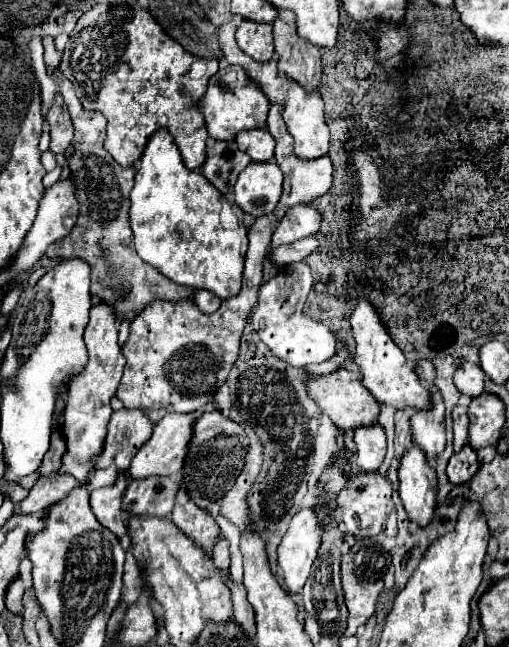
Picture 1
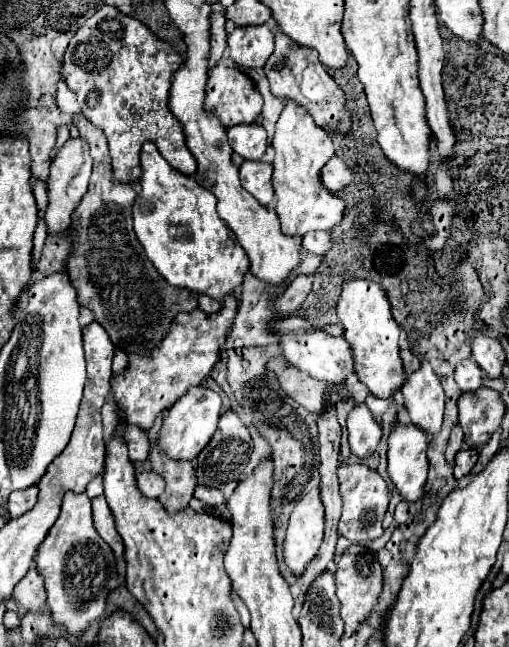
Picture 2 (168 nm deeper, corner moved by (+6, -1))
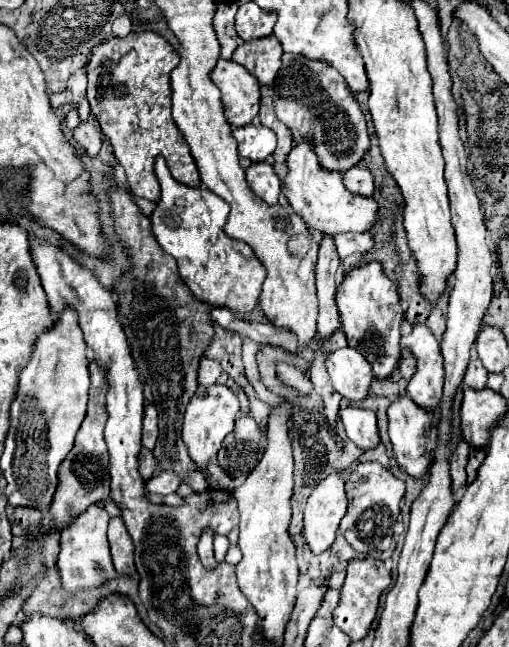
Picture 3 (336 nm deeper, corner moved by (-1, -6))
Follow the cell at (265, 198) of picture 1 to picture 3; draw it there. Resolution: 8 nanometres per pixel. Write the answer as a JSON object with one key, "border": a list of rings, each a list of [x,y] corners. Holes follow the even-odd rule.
{"border":[[[258,162],[246,168],[246,182],[252,188],[252,192],[262,198],[266,204],[274,206],[280,196],[280,178],[274,172],[272,164]]]}

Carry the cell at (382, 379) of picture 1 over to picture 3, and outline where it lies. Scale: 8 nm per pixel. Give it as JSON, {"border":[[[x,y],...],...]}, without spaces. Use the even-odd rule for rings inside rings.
{"border":[[[380,262],[362,264],[352,268],[338,286],[336,304],[342,316],[342,330],[348,338],[348,346],[360,350],[368,358],[374,378],[388,380],[400,364],[400,326],[404,320],[396,282],[384,276]]]}

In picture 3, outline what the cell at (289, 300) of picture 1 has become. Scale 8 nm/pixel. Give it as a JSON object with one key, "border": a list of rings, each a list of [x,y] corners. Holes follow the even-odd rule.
{"border":[[[338,348],[326,354],[326,370],[338,394],[348,400],[362,400],[368,396],[372,382],[370,362],[354,348]]]}

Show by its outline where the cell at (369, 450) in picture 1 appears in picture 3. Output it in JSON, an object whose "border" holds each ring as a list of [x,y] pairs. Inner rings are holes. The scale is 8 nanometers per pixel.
{"border":[[[342,408],[340,418],[346,428],[346,436],[360,448],[360,450],[372,450],[380,444],[378,426],[376,426],[376,414],[372,410],[364,408]]]}

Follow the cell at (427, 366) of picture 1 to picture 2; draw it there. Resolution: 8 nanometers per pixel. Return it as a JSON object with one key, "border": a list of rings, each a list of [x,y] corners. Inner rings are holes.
{"border":[[[401,349],[401,359],[403,359],[403,367],[405,367],[407,375],[411,375],[413,371],[417,371],[421,367],[419,357],[413,355],[413,351],[409,351],[409,349]]]}

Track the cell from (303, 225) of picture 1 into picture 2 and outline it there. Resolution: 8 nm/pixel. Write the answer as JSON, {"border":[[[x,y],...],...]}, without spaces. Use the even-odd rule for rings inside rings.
{"border":[[[287,101],[277,121],[271,145],[275,149],[275,171],[271,183],[275,189],[275,209],[281,221],[281,231],[285,235],[305,235],[309,231],[327,231],[339,225],[345,201],[321,183],[321,169],[335,155],[329,133],[317,127],[305,109],[293,101]]]}

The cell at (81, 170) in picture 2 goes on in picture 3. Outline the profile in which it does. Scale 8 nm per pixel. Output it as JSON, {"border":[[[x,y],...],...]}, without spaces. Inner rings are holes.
{"border":[[[84,122],[74,130],[74,140],[78,142],[78,146],[82,146],[86,150],[86,154],[94,160],[98,156],[98,150],[102,146],[100,140],[100,132],[94,128],[92,122]]]}

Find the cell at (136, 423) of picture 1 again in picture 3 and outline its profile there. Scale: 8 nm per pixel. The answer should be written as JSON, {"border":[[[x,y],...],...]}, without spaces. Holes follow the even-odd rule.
{"border":[[[142,448],[142,452],[140,452],[140,474],[142,474],[144,480],[148,480],[148,478],[152,476],[152,472],[154,472],[154,464],[156,464],[156,460],[154,460],[152,450]]]}

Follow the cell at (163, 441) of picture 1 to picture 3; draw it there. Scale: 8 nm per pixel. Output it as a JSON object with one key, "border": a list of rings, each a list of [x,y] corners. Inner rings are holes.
{"border":[[[200,386],[192,396],[182,424],[182,440],[188,448],[190,458],[198,466],[198,470],[208,476],[208,462],[218,454],[224,436],[234,430],[234,420],[238,416],[238,398],[232,394],[228,386]]]}

